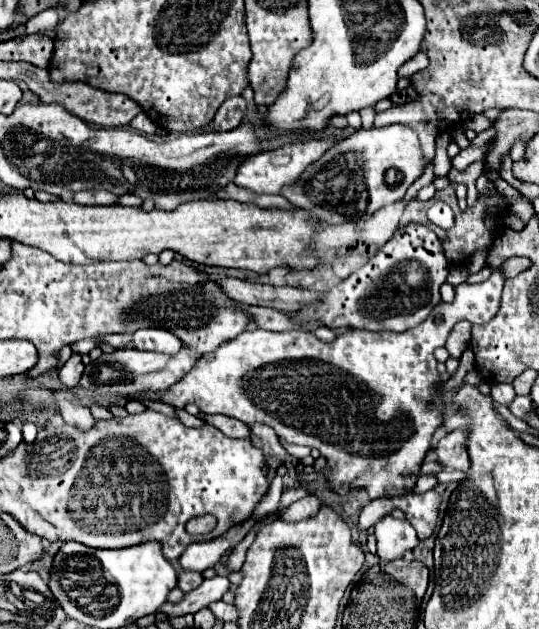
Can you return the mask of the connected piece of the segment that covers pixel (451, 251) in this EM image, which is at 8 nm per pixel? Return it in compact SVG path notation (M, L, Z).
M487 179L487 185L489 185L489 191L487 193L479 193L475 205L471 209L465 209L465 211L457 209L457 197L455 197L453 185L445 187L443 191L437 191L435 197L433 197L433 199L443 199L445 203L449 203L451 209L453 209L453 213L455 213L455 227L453 229L445 231L445 229L439 229L435 225L429 225L437 233L441 245L445 249L445 257L447 257L447 261L453 267L463 267L473 257L475 251L479 251L479 249L491 249L491 245L493 245L493 239L495 239L497 231L495 231L495 227L487 227L487 221L491 221L491 213L487 213L487 207L489 209L497 209L499 213L503 213L507 209L507 199L505 199L505 195L501 195L497 191L497 187L495 187L495 183L491 179Z

